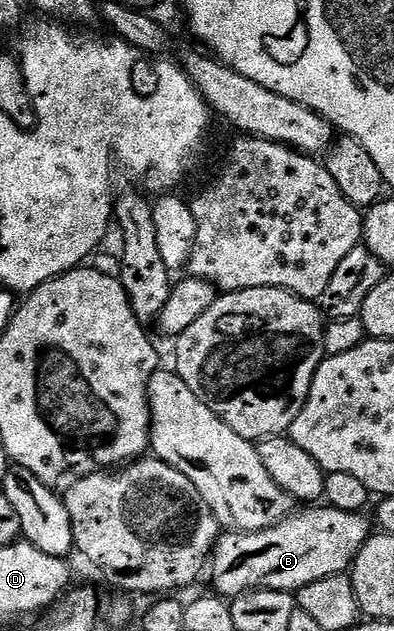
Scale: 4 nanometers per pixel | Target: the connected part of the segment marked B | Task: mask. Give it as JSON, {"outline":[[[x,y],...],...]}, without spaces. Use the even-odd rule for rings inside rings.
{"outline":[[[330,507],[304,509],[307,509],[304,513],[292,512],[285,520],[256,533],[224,532],[215,542],[215,548],[209,558],[209,577],[211,573],[211,581],[215,584],[214,592],[228,599],[239,597],[252,589],[276,589],[291,593],[309,583],[317,583],[317,579],[347,573],[354,565],[355,557],[361,551],[361,547],[367,542],[368,537],[372,536],[373,525],[371,529],[363,513],[350,513]]]}

